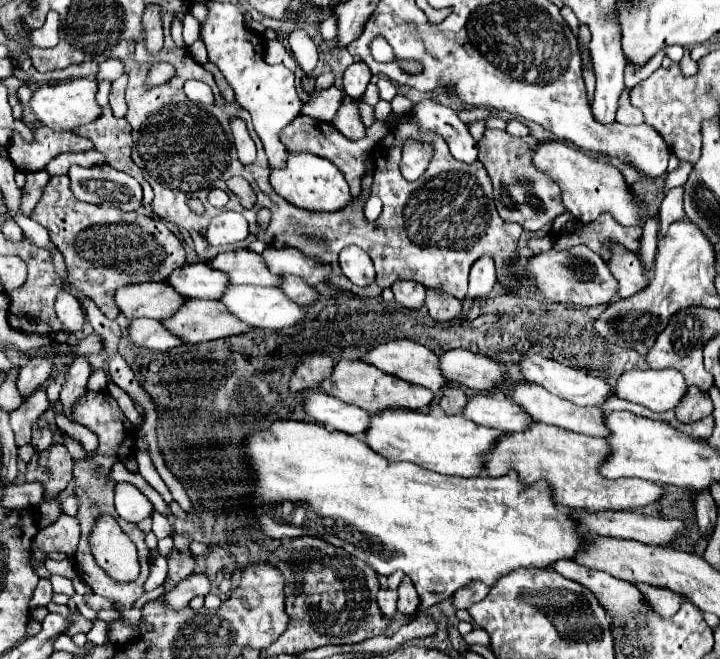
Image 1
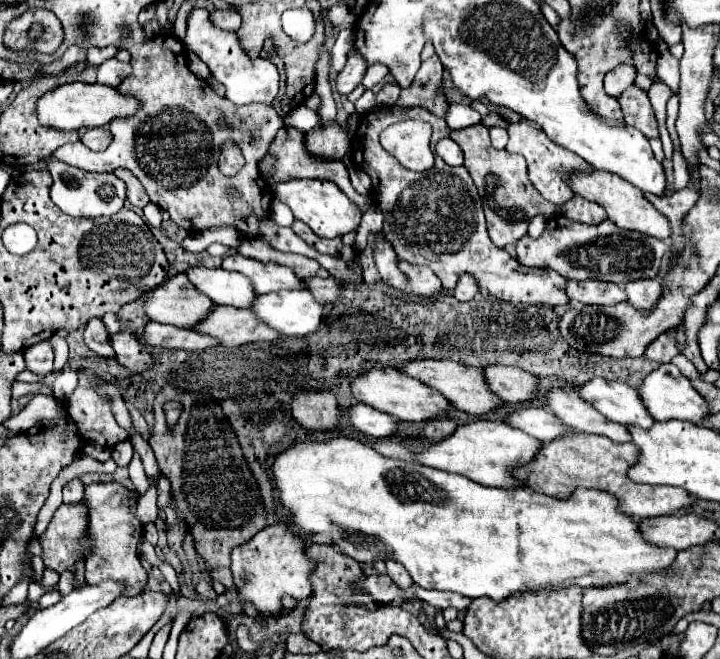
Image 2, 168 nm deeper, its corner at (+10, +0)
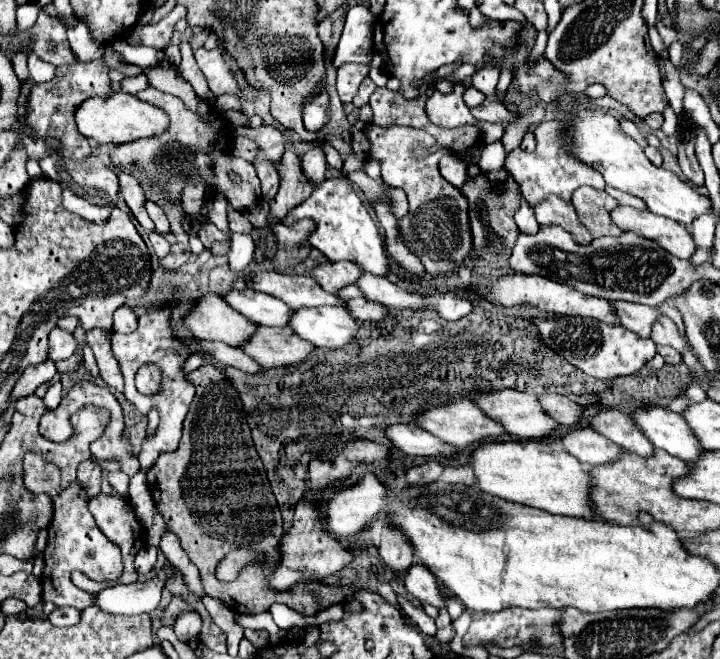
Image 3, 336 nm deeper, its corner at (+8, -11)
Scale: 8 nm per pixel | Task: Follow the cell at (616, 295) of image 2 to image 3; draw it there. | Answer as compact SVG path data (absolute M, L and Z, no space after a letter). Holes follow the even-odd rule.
M622 300L616 302L616 314L620 316L622 326L626 326L642 338L650 338L652 324L658 320L656 308L648 308L642 304L624 304Z

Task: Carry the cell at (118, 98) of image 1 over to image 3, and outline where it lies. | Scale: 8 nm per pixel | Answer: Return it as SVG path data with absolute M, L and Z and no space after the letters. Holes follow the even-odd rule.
M138 74L138 76L122 80L122 92L128 92L128 94L138 94L146 86L148 86L148 78L144 74Z

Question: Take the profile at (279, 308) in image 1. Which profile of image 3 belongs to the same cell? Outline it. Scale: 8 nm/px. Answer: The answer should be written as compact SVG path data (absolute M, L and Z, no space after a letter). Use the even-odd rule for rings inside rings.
M318 306L296 310L290 326L300 338L310 340L314 346L344 348L354 342L362 324L342 306Z

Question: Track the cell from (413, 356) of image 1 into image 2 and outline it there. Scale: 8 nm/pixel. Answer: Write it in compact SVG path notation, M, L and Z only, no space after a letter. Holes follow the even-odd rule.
M412 359L406 361L402 365L396 365L396 369L408 377L418 379L420 383L438 389L456 409L472 413L472 415L482 415L488 413L490 409L498 407L502 401L498 397L494 397L494 393L490 393L490 389L486 389L486 381L482 381L482 371L474 369L474 367L466 367L462 363L456 361L448 361L448 359Z

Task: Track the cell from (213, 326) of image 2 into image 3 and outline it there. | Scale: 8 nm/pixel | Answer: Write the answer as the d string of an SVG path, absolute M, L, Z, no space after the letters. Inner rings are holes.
M258 326L256 336L250 344L242 346L248 356L252 356L264 368L280 368L280 366L294 366L304 362L314 346L294 334L292 328L268 328Z

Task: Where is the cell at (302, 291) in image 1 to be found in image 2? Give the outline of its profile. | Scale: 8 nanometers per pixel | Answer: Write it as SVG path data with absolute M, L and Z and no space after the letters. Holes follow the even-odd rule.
M328 277L328 279L304 279L304 285L306 289L312 293L314 299L318 299L320 305L326 305L326 303L334 303L338 297L340 297L340 285L334 277Z

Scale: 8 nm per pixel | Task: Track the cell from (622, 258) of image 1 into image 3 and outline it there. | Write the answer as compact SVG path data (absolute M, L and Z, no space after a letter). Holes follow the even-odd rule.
M660 316L660 322L654 324L654 328L652 328L652 340L656 344L660 344L660 346L672 346L680 354L686 348L690 348L688 340L680 336L680 330L676 328L676 324L670 318L666 318L666 316Z

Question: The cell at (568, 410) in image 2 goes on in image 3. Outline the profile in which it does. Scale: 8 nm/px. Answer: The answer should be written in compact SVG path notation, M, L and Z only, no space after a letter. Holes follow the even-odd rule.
M616 408L600 410L592 420L592 428L602 436L608 436L612 442L620 444L626 452L636 452L638 456L654 454L652 442L634 424L632 414L626 414Z

